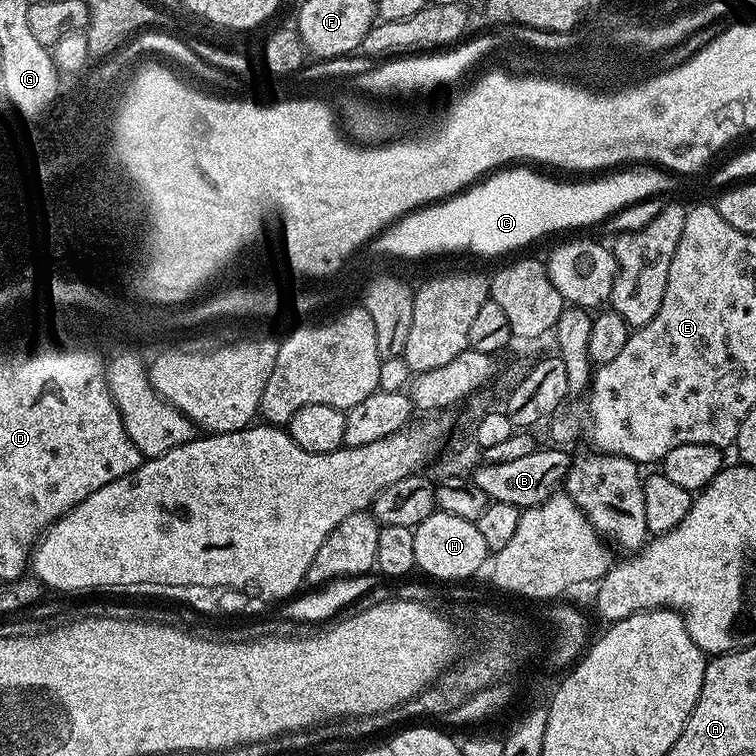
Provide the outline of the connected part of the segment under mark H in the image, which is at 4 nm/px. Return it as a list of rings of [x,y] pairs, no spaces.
[[[435,511],[430,514],[414,530],[414,562],[419,571],[426,575],[433,576],[436,580],[468,580],[480,567],[487,565],[490,560],[490,553],[482,534],[474,520],[458,518],[455,514],[446,514],[442,511]]]

